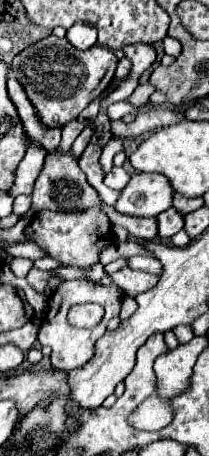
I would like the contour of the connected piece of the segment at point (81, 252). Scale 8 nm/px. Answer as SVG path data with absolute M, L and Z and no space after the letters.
M91 206L91 210L77 212L53 212L41 210L37 218L33 218L35 242L47 250L47 254L67 266L91 266L99 262L99 252L111 244L111 224L107 214L99 206Z

